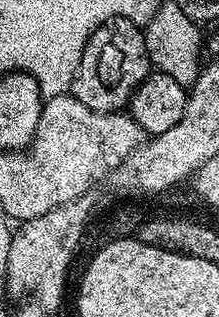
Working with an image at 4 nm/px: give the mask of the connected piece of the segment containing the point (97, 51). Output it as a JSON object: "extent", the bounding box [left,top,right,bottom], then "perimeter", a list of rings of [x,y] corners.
{"extent":[69,16,152,112],"perimeter":[[[114,16],[97,26],[87,39],[69,92],[77,98],[77,102],[85,102],[89,110],[117,112],[128,107],[130,96],[152,71],[144,29],[129,18]]]}

